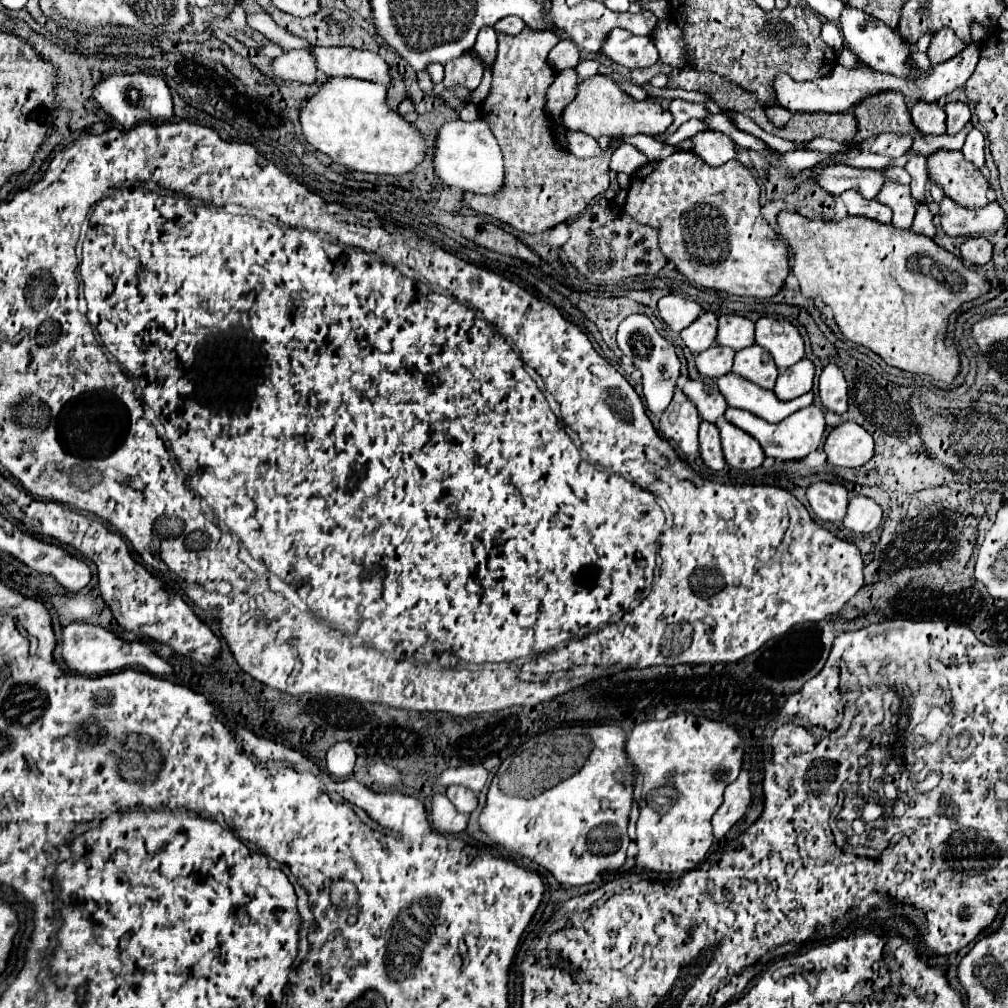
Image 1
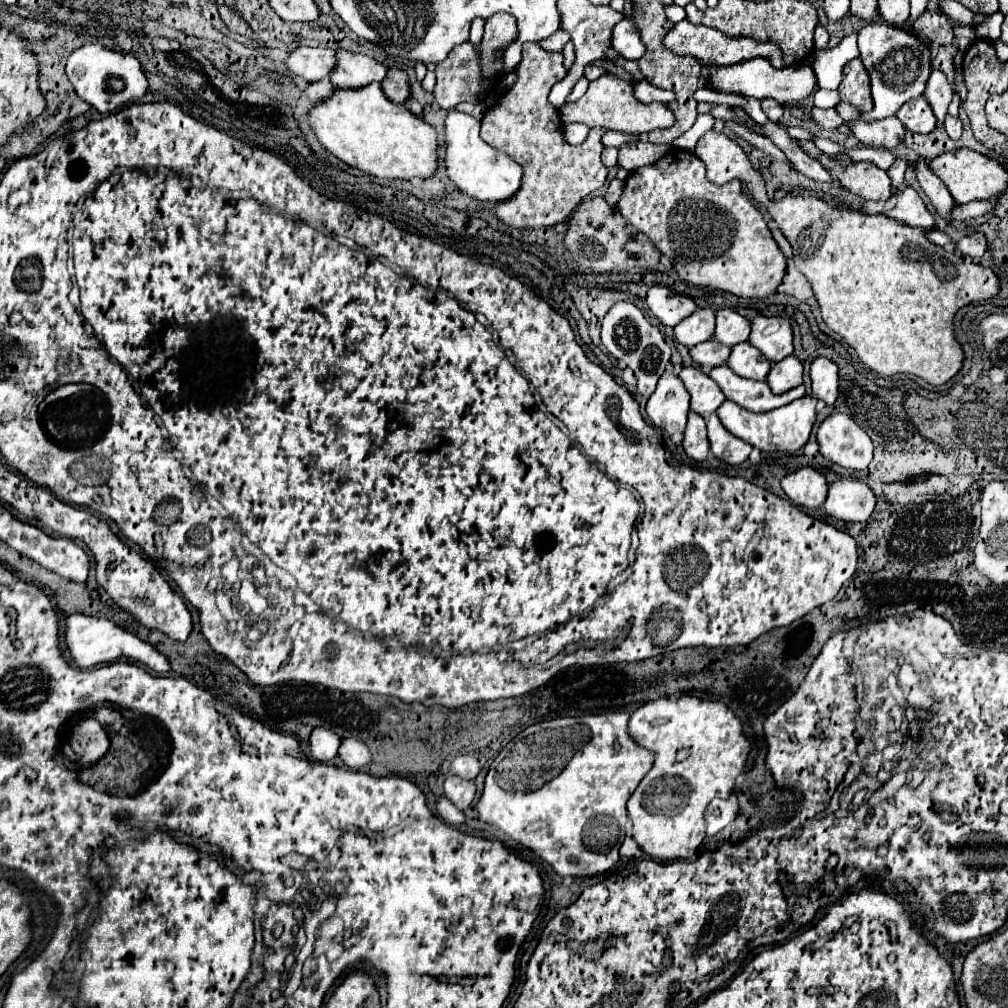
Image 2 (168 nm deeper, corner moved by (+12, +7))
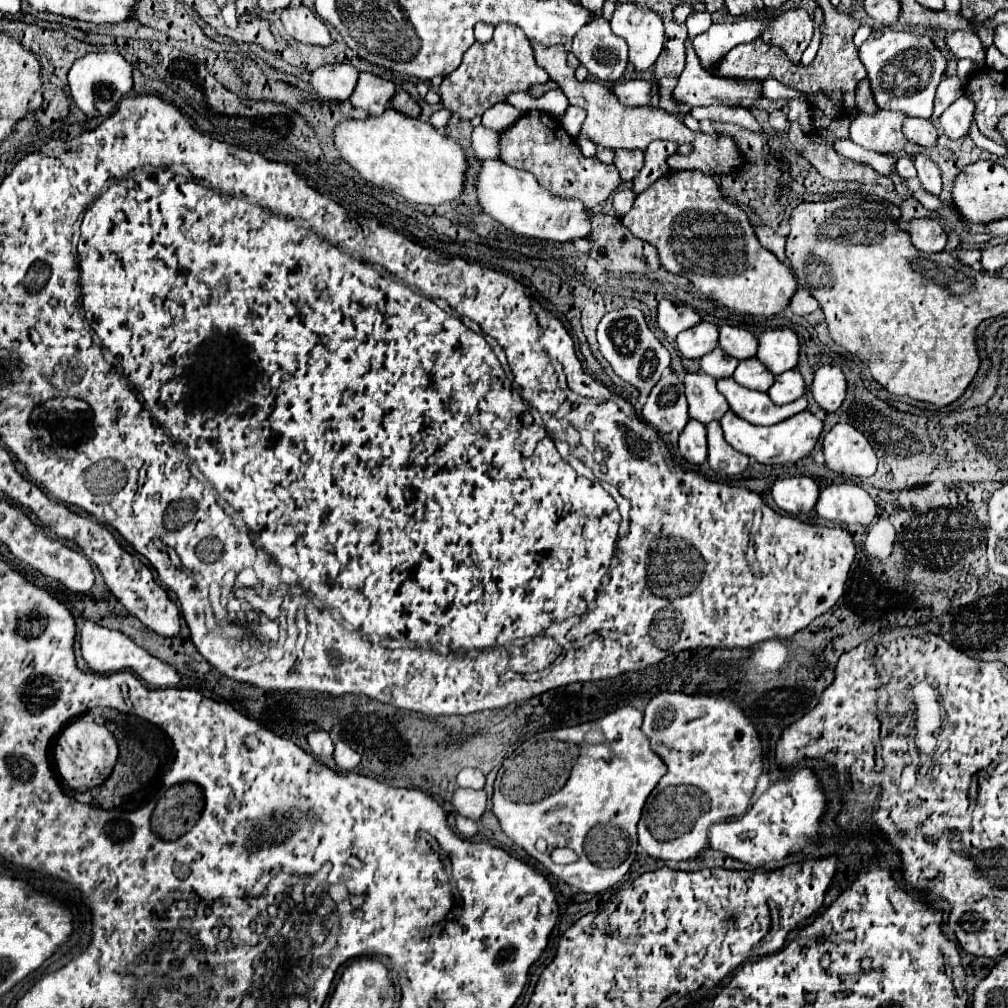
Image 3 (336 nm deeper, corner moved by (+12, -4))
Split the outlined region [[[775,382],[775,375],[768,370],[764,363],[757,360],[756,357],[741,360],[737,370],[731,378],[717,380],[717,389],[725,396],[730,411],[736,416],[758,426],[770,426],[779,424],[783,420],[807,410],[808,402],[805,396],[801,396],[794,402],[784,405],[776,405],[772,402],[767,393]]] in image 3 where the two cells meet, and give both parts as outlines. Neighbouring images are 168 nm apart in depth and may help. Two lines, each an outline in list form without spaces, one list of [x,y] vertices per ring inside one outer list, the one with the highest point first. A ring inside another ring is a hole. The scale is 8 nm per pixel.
[[[756,357],[741,360],[733,378],[744,388],[766,393],[775,382],[775,375]]]
[[[733,377],[717,380],[717,389],[725,396],[730,411],[750,424],[758,426],[779,424],[807,410],[808,406],[805,396],[790,404],[776,405],[768,393],[744,388],[737,384]]]

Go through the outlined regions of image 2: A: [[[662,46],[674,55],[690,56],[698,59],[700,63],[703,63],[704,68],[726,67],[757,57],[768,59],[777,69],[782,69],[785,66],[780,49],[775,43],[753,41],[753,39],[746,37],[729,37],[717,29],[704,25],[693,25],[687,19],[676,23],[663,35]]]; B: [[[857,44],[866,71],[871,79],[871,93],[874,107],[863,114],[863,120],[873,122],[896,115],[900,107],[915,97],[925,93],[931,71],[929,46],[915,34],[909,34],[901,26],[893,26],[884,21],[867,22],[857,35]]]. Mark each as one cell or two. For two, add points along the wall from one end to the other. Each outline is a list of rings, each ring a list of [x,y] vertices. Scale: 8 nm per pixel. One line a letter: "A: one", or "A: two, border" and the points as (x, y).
A: one
B: one

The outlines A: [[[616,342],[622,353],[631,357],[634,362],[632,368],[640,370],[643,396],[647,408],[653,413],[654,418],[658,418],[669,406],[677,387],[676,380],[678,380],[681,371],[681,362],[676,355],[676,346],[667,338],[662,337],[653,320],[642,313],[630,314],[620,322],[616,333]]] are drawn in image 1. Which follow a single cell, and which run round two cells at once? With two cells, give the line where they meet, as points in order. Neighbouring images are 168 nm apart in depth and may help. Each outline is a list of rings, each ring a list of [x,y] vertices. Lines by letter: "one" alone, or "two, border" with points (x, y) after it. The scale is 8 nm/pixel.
A: one

